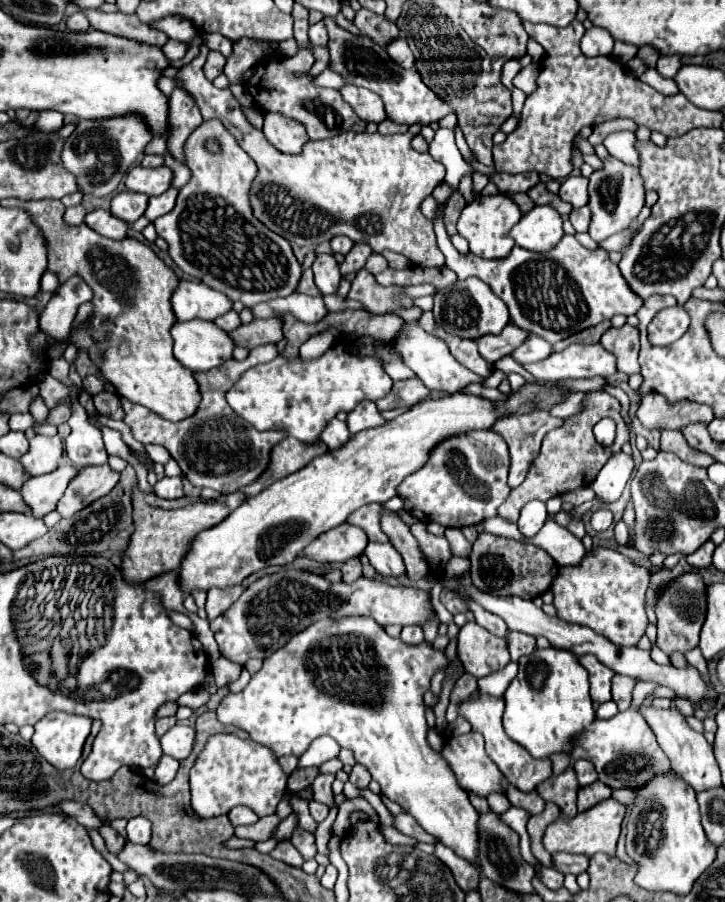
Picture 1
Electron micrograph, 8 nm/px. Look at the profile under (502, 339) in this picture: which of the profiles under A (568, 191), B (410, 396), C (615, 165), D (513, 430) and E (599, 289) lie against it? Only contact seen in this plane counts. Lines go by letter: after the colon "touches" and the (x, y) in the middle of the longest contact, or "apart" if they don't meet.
A: apart
B: apart
C: apart
D: apart
E: touches (519, 327)

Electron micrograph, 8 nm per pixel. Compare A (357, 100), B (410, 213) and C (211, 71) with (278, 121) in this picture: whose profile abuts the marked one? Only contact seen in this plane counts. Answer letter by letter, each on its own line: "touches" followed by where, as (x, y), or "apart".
A: apart
B: touches (281, 151)
C: apart

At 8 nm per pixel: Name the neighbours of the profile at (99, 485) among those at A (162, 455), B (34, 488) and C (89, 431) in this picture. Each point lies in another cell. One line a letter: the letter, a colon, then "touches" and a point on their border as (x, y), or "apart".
A: apart
B: touches (65, 489)
C: touches (92, 464)

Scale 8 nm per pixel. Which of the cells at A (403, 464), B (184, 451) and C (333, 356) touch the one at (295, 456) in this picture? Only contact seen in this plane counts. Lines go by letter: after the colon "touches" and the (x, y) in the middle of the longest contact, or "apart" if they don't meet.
A: touches (288, 475)
B: touches (266, 468)
C: touches (301, 439)

